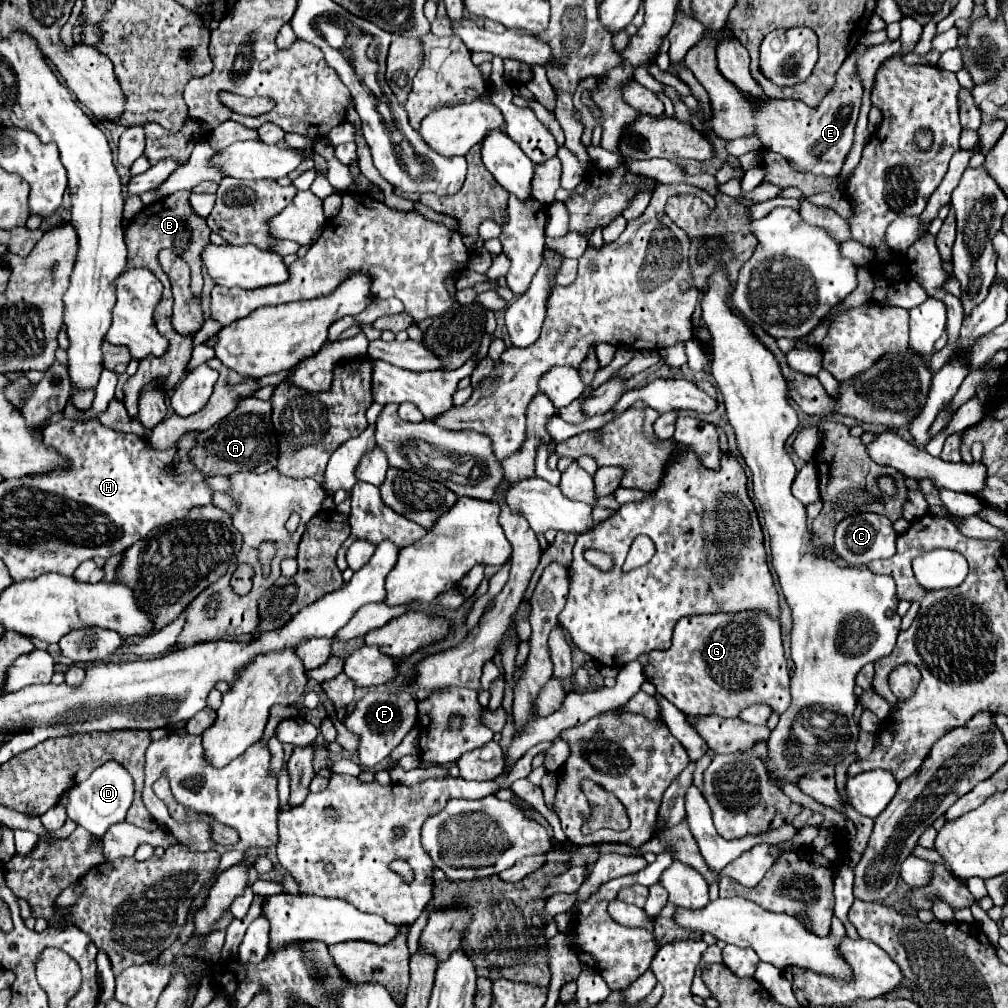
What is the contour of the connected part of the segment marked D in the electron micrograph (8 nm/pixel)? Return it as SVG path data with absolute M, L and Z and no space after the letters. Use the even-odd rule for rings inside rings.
M108 760L100 768L96 768L88 780L80 782L76 788L70 790L70 804L66 812L68 812L68 818L72 818L76 824L84 826L88 832L102 838L112 824L124 822L132 796L134 796L132 776L120 764L116 764L114 760Z

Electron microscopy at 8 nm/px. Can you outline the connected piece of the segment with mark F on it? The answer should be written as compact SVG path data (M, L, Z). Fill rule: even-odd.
M370 690L362 700L358 700L350 714L342 718L342 724L360 736L358 758L360 764L366 768L374 768L390 752L402 742L402 738L410 732L410 728L418 722L416 714L416 700L408 692L384 692L384 690Z

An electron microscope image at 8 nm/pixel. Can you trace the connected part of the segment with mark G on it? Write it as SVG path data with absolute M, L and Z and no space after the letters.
M764 612L680 618L674 628L672 646L668 650L644 652L640 654L638 662L644 668L646 680L652 682L656 690L678 710L692 716L718 714L720 718L736 718L744 708L752 704L768 704L774 712L782 714L790 704L790 674L780 640L780 624Z

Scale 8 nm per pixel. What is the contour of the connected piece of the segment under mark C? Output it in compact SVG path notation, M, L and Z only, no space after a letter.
M864 512L848 516L836 526L834 548L850 566L864 566L876 558L890 558L896 552L896 536L886 516Z

